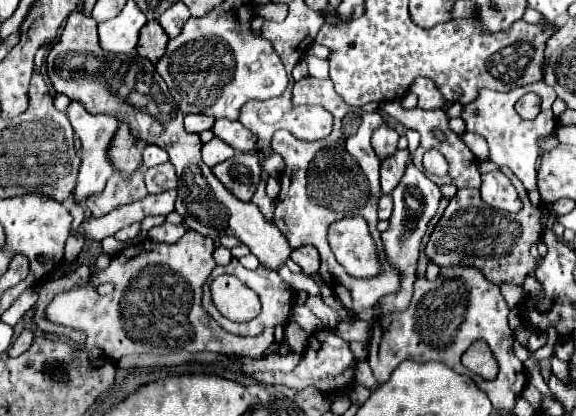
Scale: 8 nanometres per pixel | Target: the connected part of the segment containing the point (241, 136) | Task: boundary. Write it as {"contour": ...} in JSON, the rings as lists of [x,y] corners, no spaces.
{"contour":[[[217,120],[213,126],[213,132],[215,132],[215,136],[223,138],[229,146],[233,146],[235,150],[241,150],[241,152],[251,152],[257,146],[255,134],[251,130],[247,130],[237,120],[233,120],[233,122],[231,120]]]}

